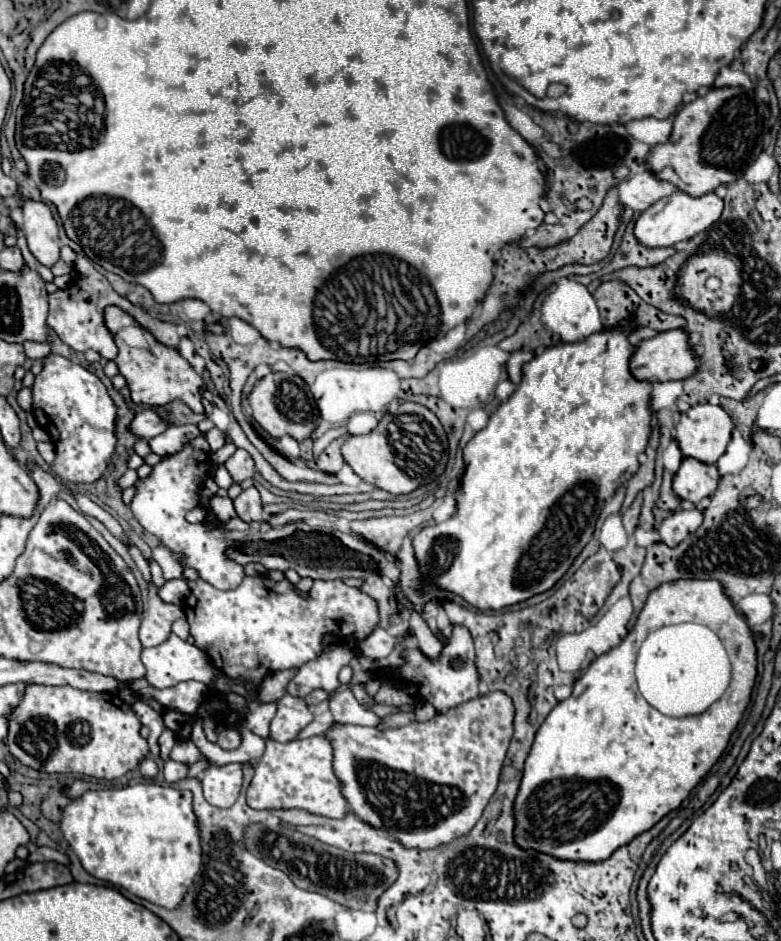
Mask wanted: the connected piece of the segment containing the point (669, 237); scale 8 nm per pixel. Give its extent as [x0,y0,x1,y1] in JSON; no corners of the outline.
[633,191,723,247]

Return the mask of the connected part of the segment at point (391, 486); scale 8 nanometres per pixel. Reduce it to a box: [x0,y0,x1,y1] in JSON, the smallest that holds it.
[341,401,447,495]

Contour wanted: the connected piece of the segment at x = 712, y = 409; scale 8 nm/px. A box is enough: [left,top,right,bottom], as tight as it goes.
[675,403,733,463]

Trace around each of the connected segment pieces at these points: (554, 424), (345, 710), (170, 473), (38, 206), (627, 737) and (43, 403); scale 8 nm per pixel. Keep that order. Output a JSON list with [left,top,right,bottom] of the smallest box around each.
[[413,329,653,611],[331,689,381,727],[131,445,243,589],[23,201,61,269],[513,581,757,863],[33,353,117,483]]

